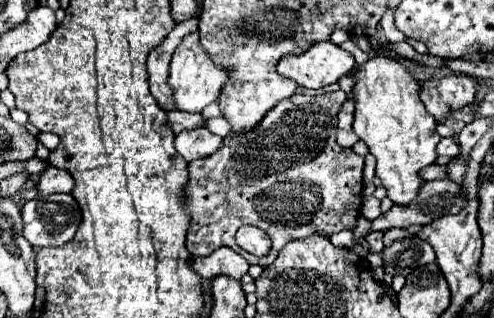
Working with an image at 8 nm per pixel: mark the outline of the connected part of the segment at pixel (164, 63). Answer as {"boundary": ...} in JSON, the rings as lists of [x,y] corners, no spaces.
{"boundary":[[[198,17],[182,21],[174,27],[174,31],[166,37],[166,41],[154,49],[148,57],[148,73],[150,73],[150,93],[158,101],[158,105],[164,111],[176,111],[176,105],[172,105],[172,87],[168,85],[168,69],[170,69],[170,57],[184,35],[198,29]]]}

